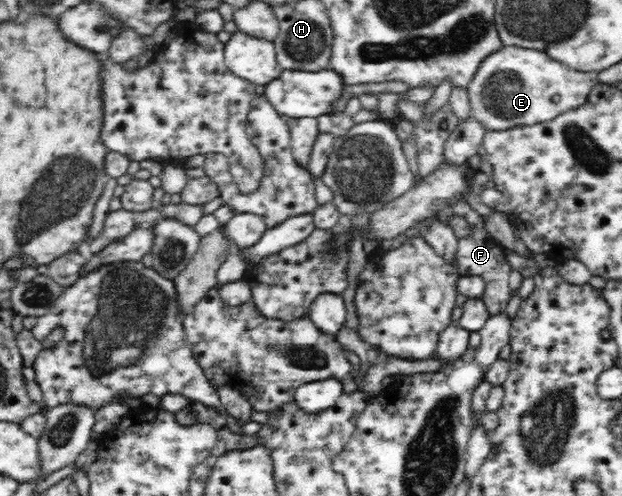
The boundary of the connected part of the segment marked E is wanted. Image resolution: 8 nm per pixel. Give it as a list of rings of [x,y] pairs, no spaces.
[[[503,46],[489,55],[467,85],[470,115],[489,131],[505,131],[555,119],[563,111],[587,103],[591,89],[598,84],[598,72],[567,69],[543,51]]]

